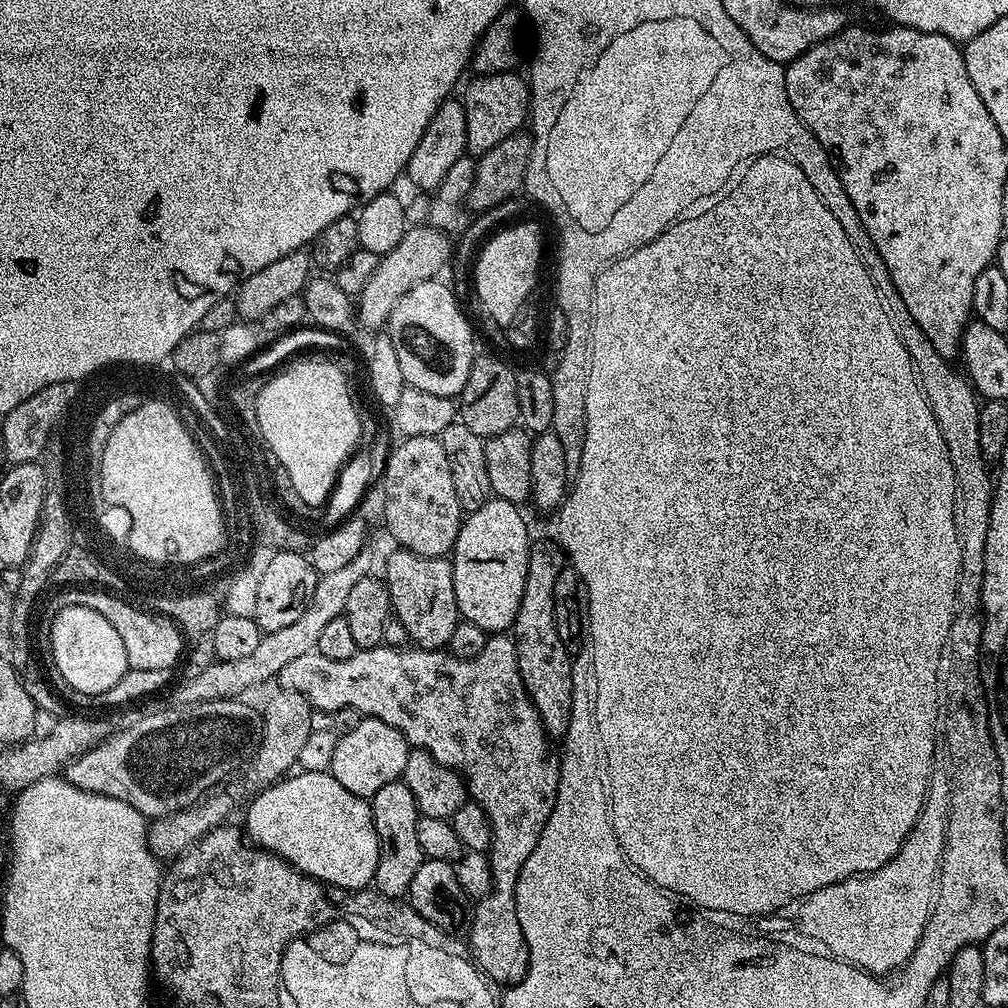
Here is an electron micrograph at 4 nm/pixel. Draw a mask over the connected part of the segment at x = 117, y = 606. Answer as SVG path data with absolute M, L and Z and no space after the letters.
M76 592L67 596L59 596L55 601L45 599L45 617L51 618L68 606L86 606L86 610L98 610L114 630L122 637L122 646L126 646L126 662L134 670L166 670L171 673L176 663L185 655L184 640L180 637L181 629L172 620L162 615L144 612L142 609L134 612L124 607L120 601L109 599L108 596L97 595L89 592Z

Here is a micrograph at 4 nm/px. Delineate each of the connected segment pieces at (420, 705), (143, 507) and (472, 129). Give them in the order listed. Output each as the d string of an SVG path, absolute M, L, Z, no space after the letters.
M508 634L489 635L482 654L469 660L453 656L447 650L415 646L365 648L341 660L331 660L315 651L282 666L278 683L285 692L302 694L317 713L333 714L343 708L353 708L361 717L386 722L386 726L398 729L412 748L429 752L442 766L462 774L467 795L482 806L492 831L492 844L486 853L492 871L492 889L490 894L475 901L470 912L466 933L466 941L472 947L470 956L493 985L519 984L528 973L528 947L522 926L518 926L516 883L556 805L560 757L555 751L552 753L553 741L545 732L538 710L522 682L515 639Z
M165 401L138 406L114 426L102 450L101 494L104 503L130 514L134 550L149 558L173 560L177 565L194 566L212 556L224 540L226 525L220 513L221 500L214 475L190 429L180 419L179 411Z
M515 71L499 72L493 76L477 75L476 80L468 84L462 95L462 103L466 110L467 151L479 158L485 152L494 150L502 138L510 138L510 134L521 131L530 116L530 88Z

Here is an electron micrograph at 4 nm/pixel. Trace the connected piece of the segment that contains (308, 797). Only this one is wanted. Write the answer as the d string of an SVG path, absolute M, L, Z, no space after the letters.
M331 771L300 772L281 778L267 788L257 791L251 797L252 805L248 808L248 817L243 827L246 836L255 847L266 852L273 852L296 871L321 884L333 884L349 890L364 890L375 881L380 839L374 826L372 805L365 797L356 796L342 782L338 782Z

